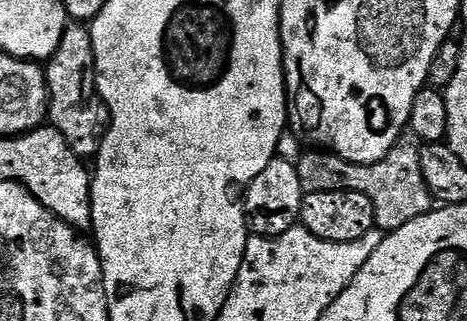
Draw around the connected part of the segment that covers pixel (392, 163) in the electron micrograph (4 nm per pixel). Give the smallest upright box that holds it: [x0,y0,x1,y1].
[295,137,434,233]

